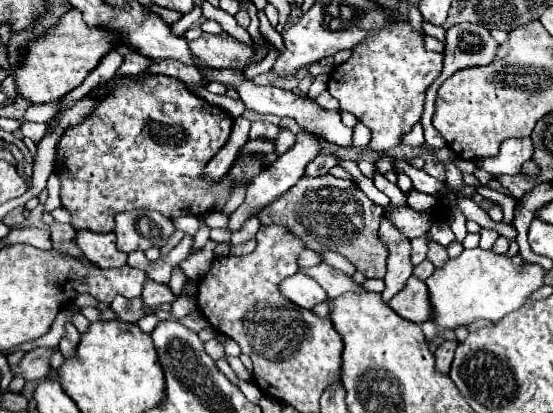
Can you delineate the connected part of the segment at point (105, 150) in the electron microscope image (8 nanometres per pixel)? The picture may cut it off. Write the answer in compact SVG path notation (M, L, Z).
M147 73L145 77L117 77L117 79L111 79L109 83L113 83L111 87L105 89L103 95L95 97L95 109L79 123L79 125L71 125L67 127L67 131L63 133L59 145L57 145L57 159L55 159L55 173L59 175L61 179L61 205L69 211L71 215L71 227L75 231L93 231L93 233L109 233L113 231L115 227L115 221L113 217L121 211L131 211L131 209L151 209L151 211L159 211L161 215L169 217L169 219L175 219L175 217L181 217L181 215L201 215L201 213L207 213L211 211L213 207L213 197L207 193L207 187L217 183L209 177L203 175L203 165L217 153L217 149L221 149L225 145L225 141L229 139L231 135L231 129L233 129L233 117L221 109L221 107L215 107L215 105L209 105L205 99L197 97L195 93L191 93L187 89L187 85L175 77L167 77L167 75L159 75L159 73Z

